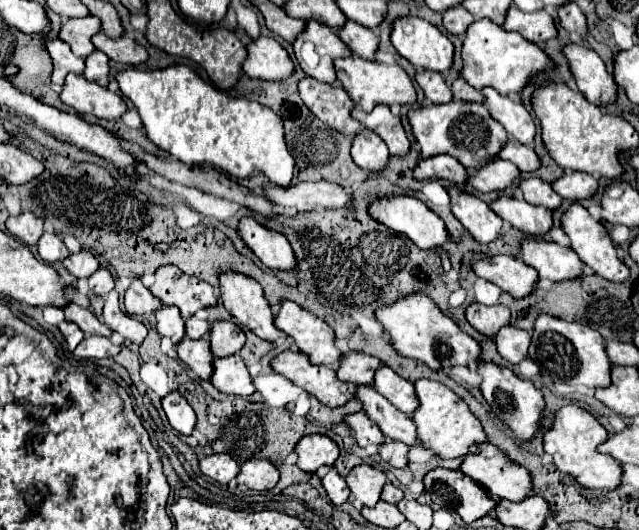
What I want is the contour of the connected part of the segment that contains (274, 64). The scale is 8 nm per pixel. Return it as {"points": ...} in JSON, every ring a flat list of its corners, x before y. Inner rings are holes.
{"points":[[260,35,258,39,250,41,246,49,248,49,248,57,242,69,252,79,280,81,294,71,292,59,284,51,284,47,272,37]]}

